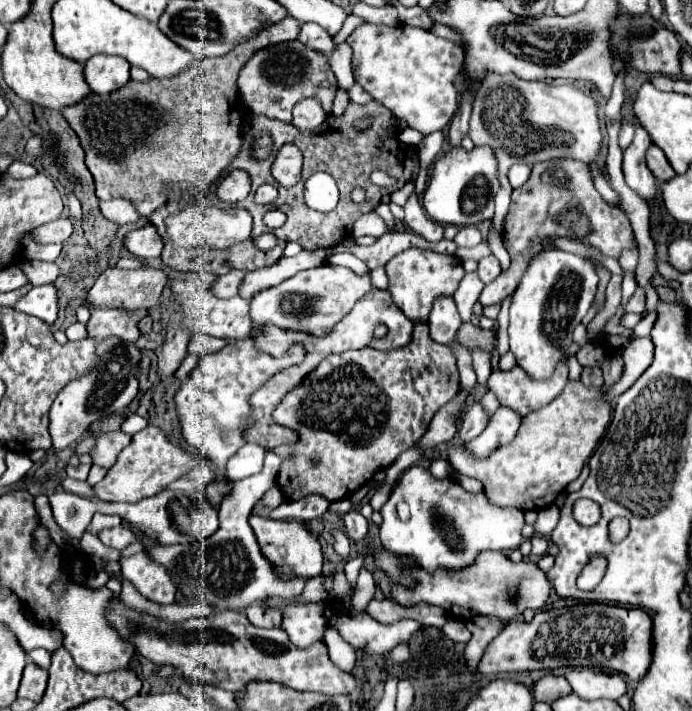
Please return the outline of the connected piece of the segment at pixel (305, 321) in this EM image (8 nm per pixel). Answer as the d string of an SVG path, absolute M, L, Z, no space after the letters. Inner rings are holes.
M317 266L311 270L297 272L295 276L287 278L279 286L269 290L261 290L249 300L249 316L251 316L251 330L257 332L267 324L273 324L283 330L301 330L315 336L325 336L349 310L355 306L359 298L363 298L371 290L369 276L357 276L353 270L343 266Z

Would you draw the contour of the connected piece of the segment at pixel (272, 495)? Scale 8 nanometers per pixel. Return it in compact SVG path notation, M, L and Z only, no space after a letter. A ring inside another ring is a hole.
M273 486L271 490L267 490L265 492L265 496L259 500L259 504L255 506L255 510L253 510L253 514L261 514L263 510L273 510L273 508L277 508L279 504L283 504L285 502L285 496L283 496L283 492L277 488L277 486Z

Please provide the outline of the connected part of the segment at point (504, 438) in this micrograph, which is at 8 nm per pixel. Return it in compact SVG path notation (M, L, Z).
M499 406L499 410L491 416L491 422L485 428L485 432L469 442L469 450L477 458L485 458L493 448L511 442L517 434L519 424L521 424L521 416L515 410L509 410L507 406Z

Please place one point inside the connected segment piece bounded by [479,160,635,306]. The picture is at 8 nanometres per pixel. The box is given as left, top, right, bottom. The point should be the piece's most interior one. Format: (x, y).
(559, 199)

